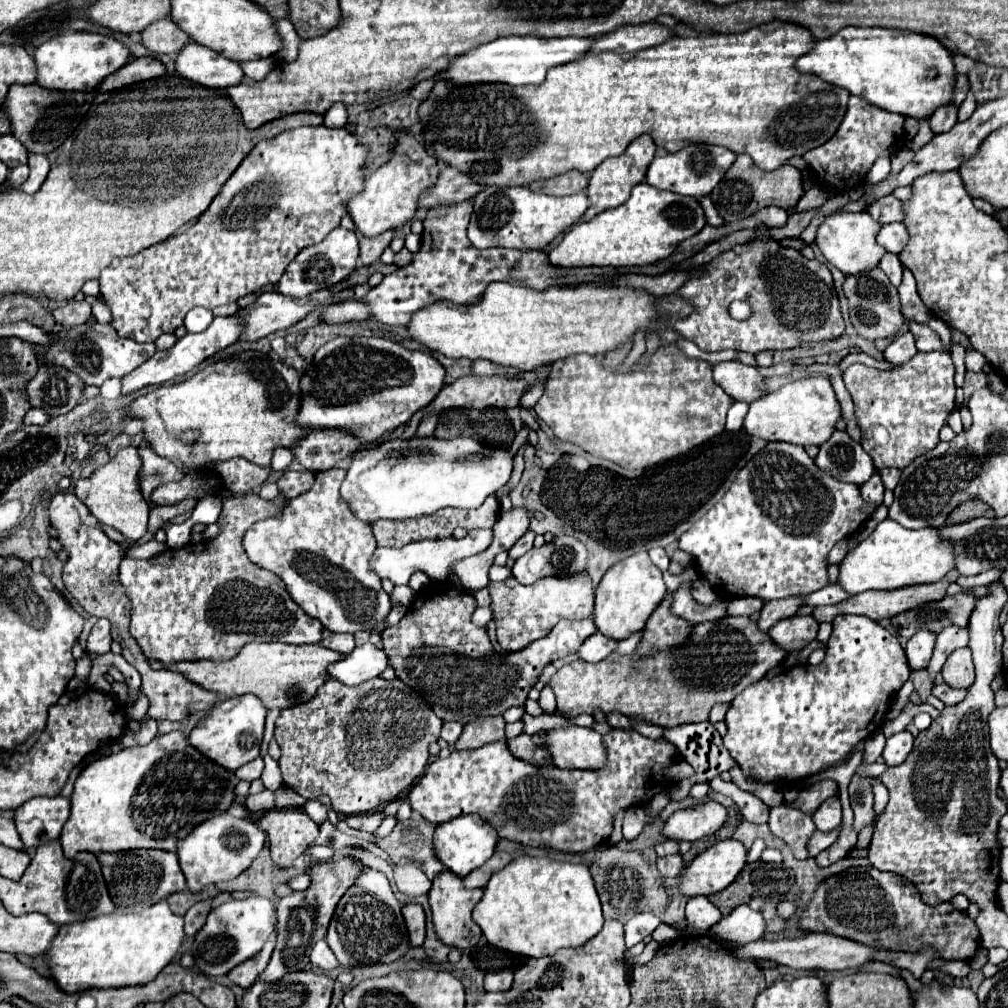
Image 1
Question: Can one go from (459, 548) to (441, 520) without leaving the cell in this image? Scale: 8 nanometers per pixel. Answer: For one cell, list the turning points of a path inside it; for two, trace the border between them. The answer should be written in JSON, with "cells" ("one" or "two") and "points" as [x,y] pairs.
{"cells":"two","points":[[377,546],[402,548],[404,547],[404,545],[409,545],[410,543],[415,543],[418,541],[447,539],[448,537],[453,537]]}

